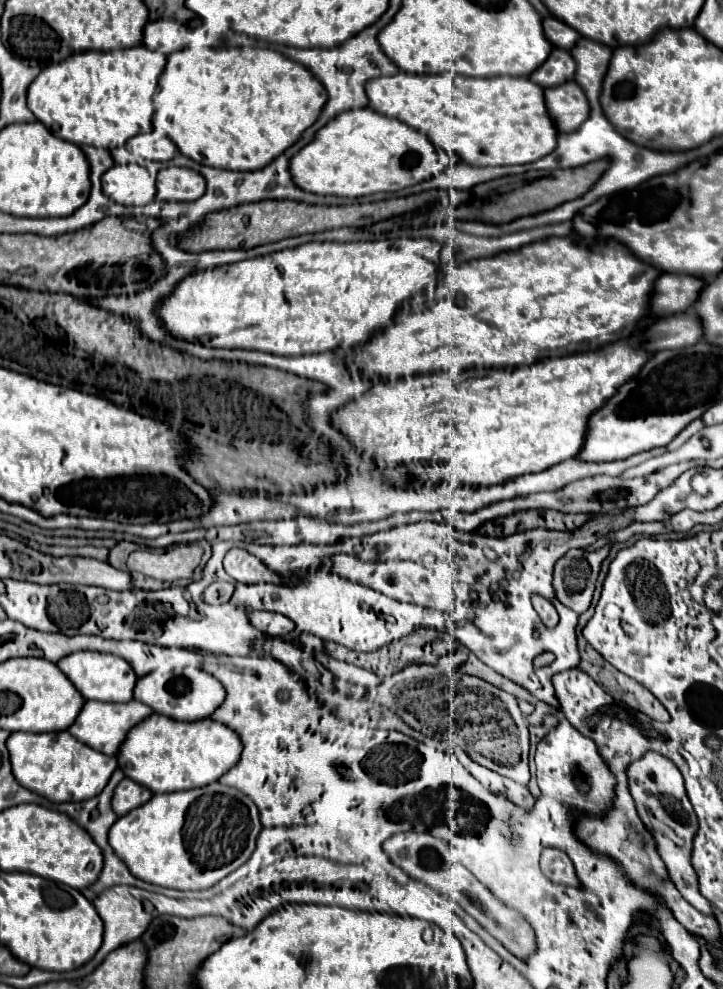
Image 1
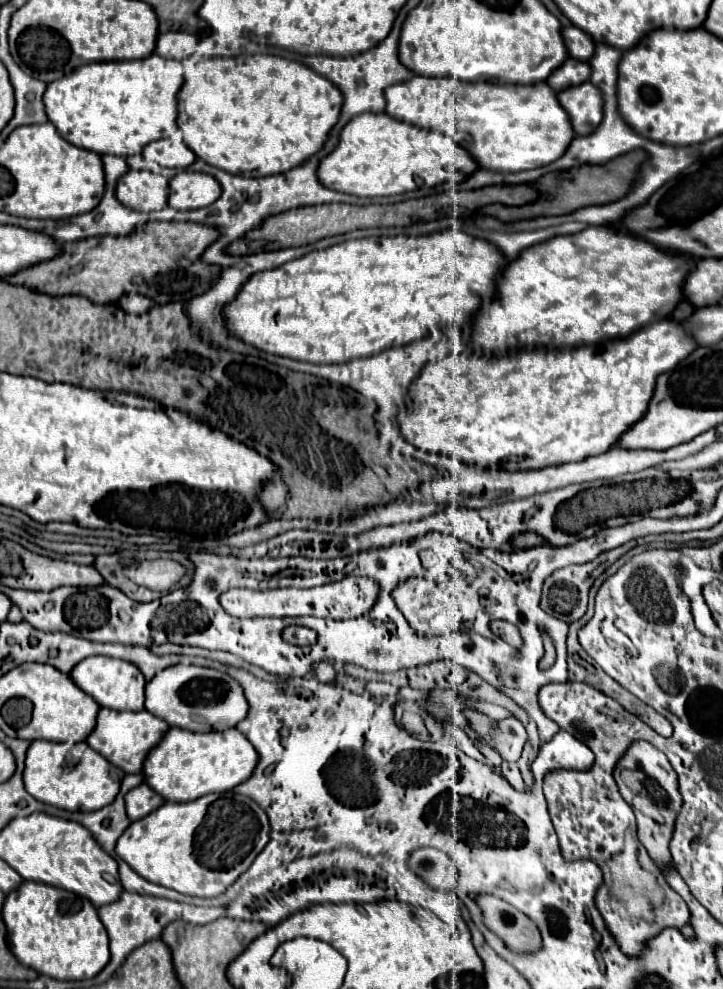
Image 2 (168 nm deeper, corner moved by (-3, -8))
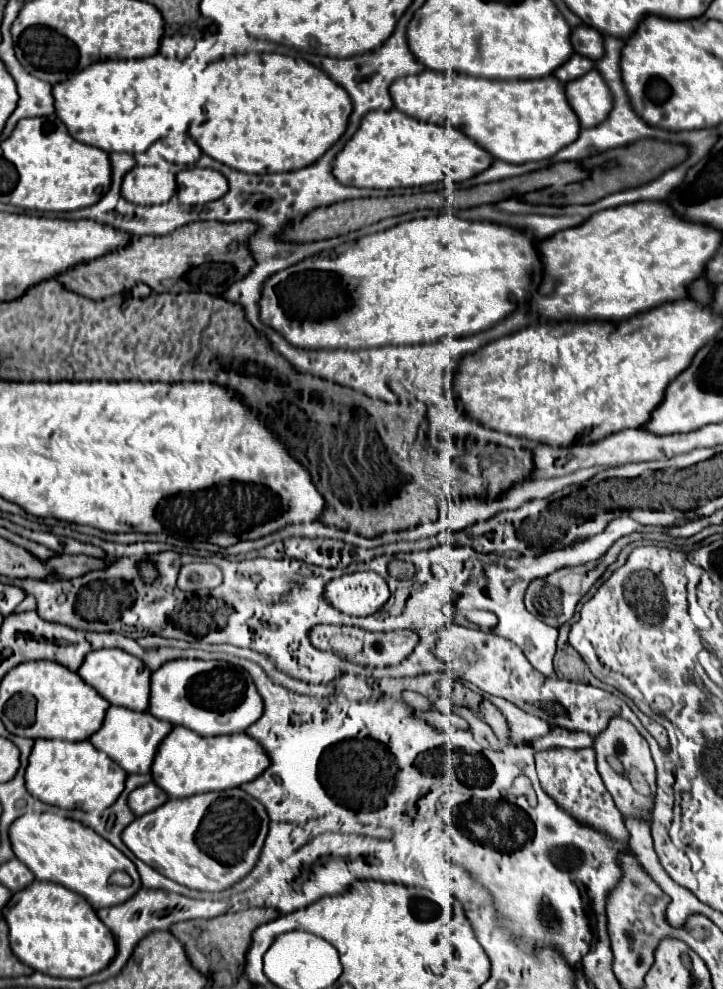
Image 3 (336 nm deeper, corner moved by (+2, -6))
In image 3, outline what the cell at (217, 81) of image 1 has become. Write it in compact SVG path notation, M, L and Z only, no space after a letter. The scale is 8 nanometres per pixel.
M242 54L226 56L206 68L206 120L194 120L190 134L204 154L214 160L248 172L288 172L316 162L344 132L352 114L352 100L324 70L302 58L282 54Z

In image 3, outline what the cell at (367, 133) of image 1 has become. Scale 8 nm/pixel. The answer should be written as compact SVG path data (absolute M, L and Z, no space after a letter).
M400 110L368 112L362 126L334 160L334 176L358 188L408 188L432 182L462 182L490 168L494 158L458 128L420 122Z

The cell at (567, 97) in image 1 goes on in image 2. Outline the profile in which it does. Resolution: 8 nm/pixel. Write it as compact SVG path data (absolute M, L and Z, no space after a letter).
M591 82L561 90L561 94L557 94L557 100L567 110L571 126L579 136L589 134L599 126L603 118L603 98Z

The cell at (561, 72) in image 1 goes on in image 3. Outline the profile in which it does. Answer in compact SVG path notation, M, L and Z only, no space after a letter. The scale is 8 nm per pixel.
M574 54L570 56L570 60L566 64L562 64L554 76L560 80L560 82L570 82L570 80L576 80L580 76L584 76L586 72L590 72L594 68L594 62L588 60L586 56L580 56L580 54Z

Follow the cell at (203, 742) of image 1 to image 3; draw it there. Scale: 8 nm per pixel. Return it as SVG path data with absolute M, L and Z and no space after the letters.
M174 726L174 730L158 748L156 760L152 764L152 778L170 798L186 798L202 792L242 786L258 778L266 768L268 754L248 734L204 738L184 726Z

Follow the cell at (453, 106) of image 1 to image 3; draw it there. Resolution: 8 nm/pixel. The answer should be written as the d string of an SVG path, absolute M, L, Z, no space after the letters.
M424 70L414 76L398 78L390 86L390 94L400 112L438 126L458 128L486 148L496 160L512 164L552 158L580 134L580 122L566 100L564 84L552 74L536 80L500 82L452 70Z

